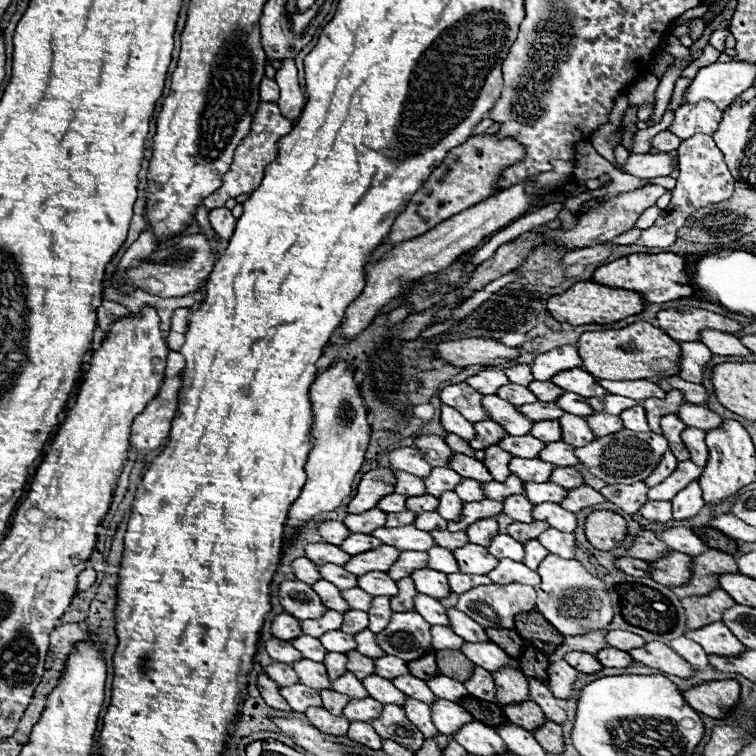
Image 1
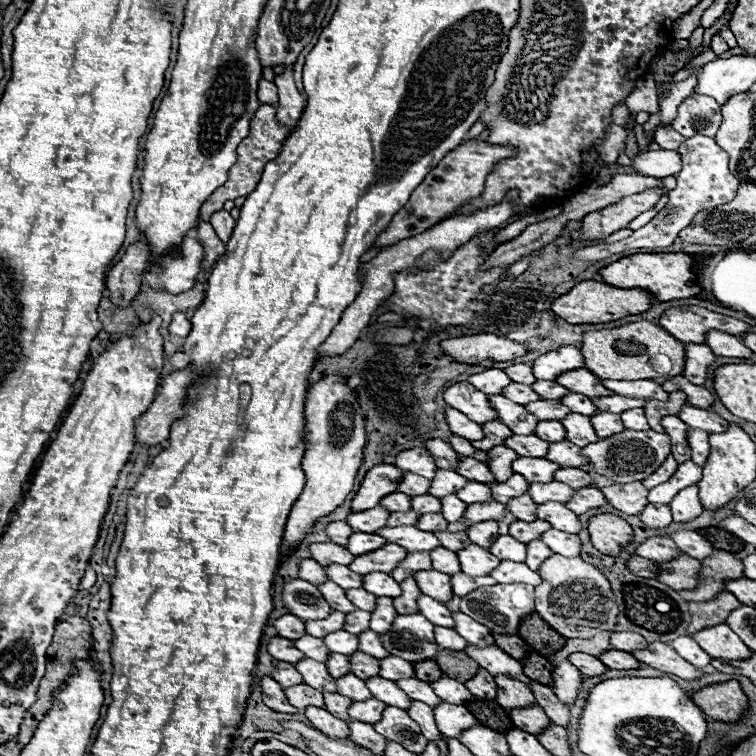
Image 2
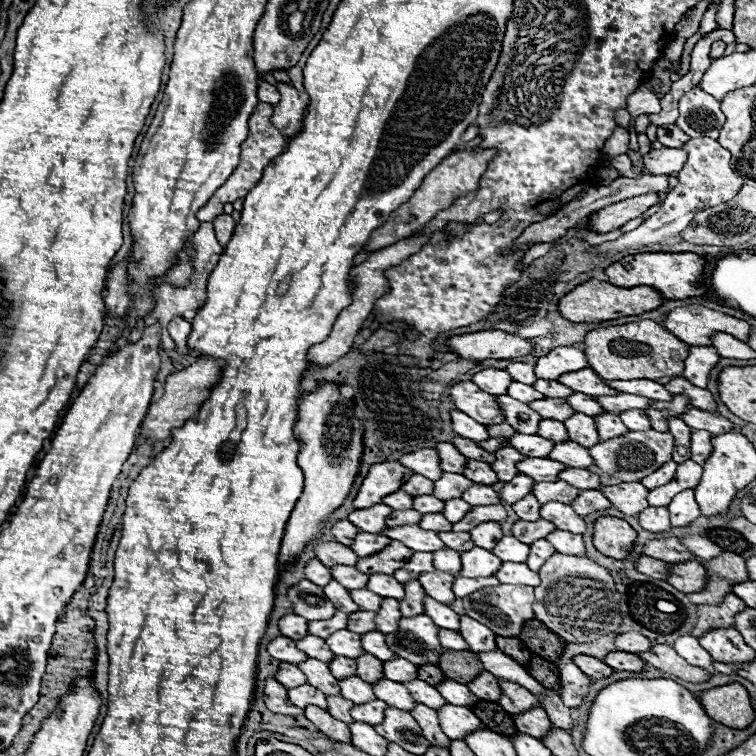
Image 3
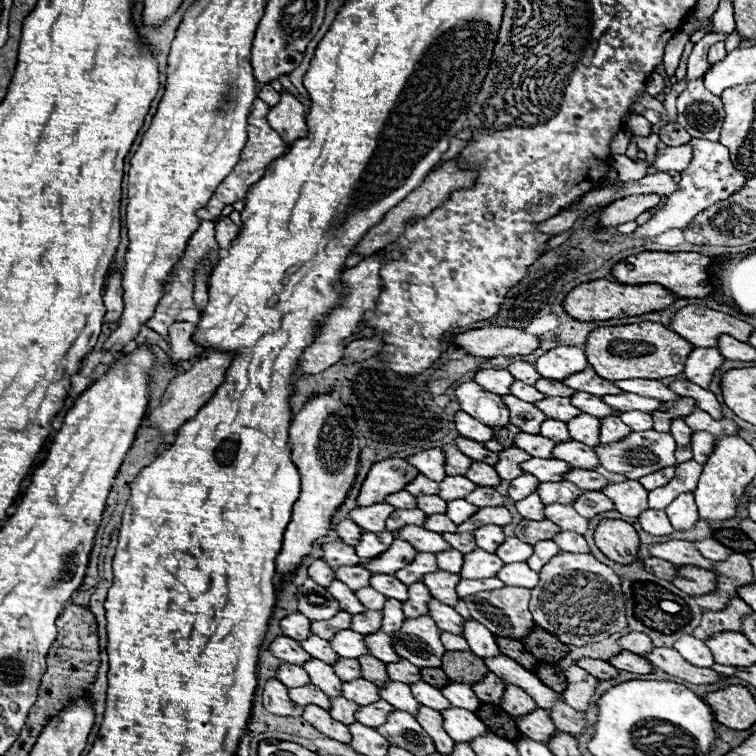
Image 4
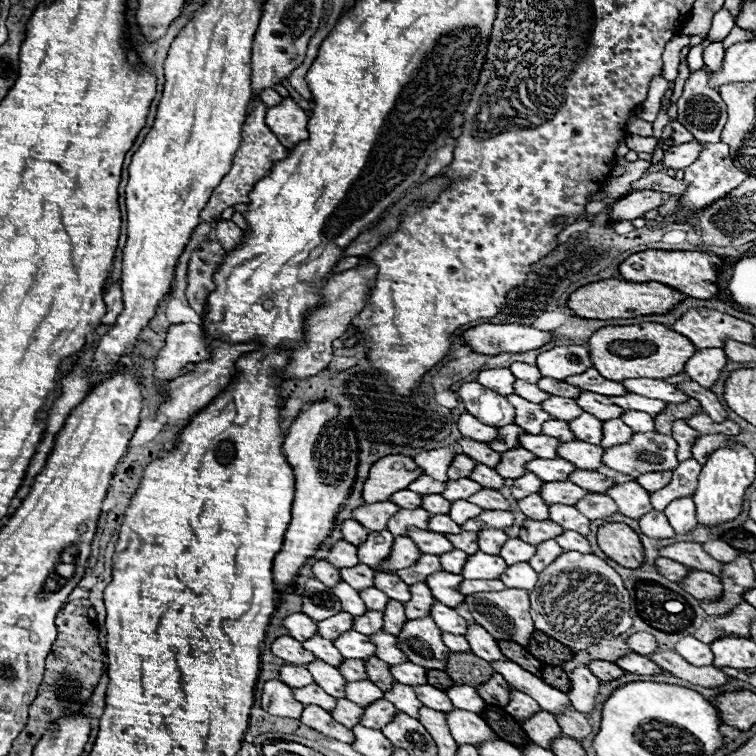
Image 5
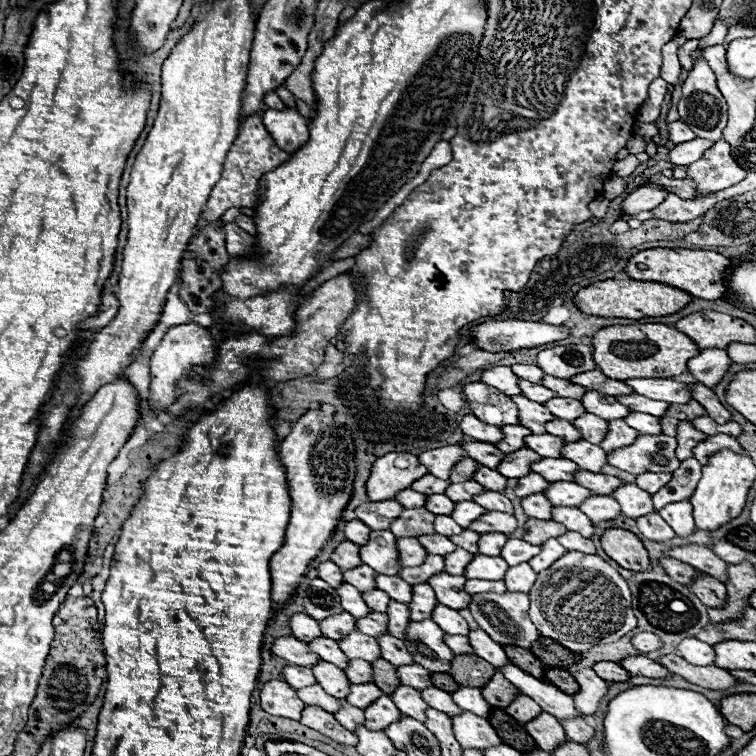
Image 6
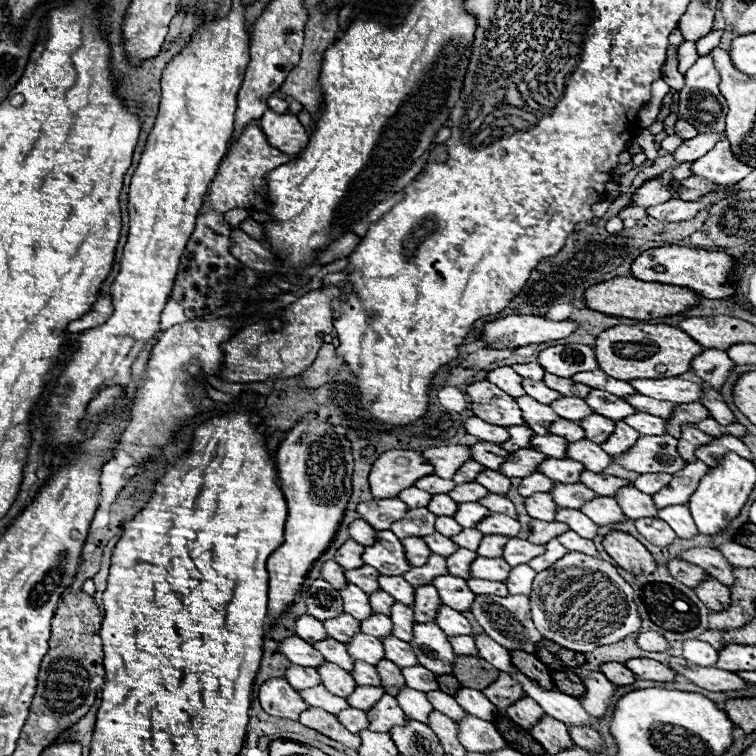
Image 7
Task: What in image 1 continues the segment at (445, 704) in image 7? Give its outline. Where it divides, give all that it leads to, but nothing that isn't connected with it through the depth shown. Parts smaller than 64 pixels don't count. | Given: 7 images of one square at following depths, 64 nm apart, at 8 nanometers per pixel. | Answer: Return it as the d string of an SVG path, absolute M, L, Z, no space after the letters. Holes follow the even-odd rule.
M412 674L398 676L398 678L392 680L392 684L394 684L398 690L402 690L406 696L416 698L416 700L420 700L420 702L428 702L428 704L430 704L430 702L436 700L436 696L430 692L430 688L426 686L426 682L420 680L420 678L416 678L416 676L412 676Z

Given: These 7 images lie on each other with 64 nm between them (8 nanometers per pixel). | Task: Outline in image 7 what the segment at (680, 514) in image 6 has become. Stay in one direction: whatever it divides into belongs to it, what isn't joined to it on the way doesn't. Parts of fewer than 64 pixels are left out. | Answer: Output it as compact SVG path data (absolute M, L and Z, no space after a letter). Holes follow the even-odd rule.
M674 504L674 506L662 508L662 510L658 510L658 518L668 522L678 538L690 540L698 534L698 528L696 528L696 524L690 516L690 508L686 504L678 504L678 506Z

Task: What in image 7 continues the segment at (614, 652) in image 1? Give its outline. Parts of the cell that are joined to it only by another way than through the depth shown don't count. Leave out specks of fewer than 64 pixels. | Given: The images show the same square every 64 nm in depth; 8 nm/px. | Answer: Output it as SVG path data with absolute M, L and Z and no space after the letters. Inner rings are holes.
M632 658L624 664L628 670L634 672L634 676L642 678L642 680L656 680L656 682L674 682L676 672L672 668L668 668L662 662L656 660L648 660L648 658Z

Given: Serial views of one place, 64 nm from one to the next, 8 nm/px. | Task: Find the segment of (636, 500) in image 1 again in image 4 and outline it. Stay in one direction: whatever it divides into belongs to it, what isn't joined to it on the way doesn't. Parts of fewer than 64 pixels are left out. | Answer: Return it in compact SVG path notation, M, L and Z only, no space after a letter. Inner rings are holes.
M636 480L608 484L602 492L614 502L616 510L624 516L638 518L644 510L648 510L648 490L644 490Z

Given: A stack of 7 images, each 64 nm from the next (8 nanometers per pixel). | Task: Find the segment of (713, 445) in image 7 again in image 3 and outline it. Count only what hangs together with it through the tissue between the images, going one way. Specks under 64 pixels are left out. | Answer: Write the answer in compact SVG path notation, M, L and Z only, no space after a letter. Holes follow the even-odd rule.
M692 432L692 460L694 462L698 462L698 464L706 462L706 458L712 450L710 438L712 438L710 432Z

